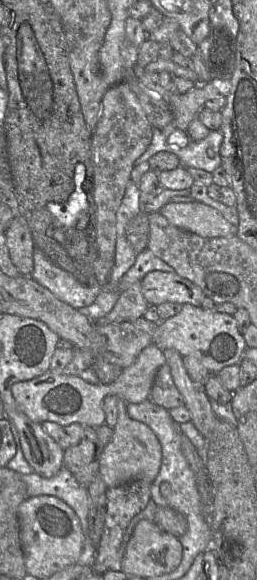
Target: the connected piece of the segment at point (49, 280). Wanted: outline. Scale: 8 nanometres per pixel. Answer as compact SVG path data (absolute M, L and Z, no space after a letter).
M34 247L34 268L30 277L47 288L57 299L73 308L87 307L98 297L102 286L80 283L71 273L53 264L42 251Z

